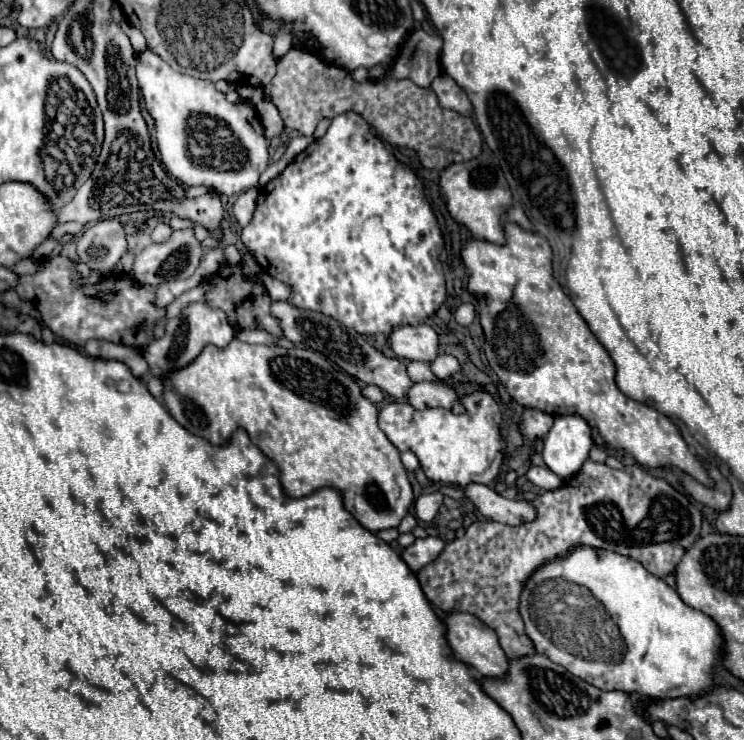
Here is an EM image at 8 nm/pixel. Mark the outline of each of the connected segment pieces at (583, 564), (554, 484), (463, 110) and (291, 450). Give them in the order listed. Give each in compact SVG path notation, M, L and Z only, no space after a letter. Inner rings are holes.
M590 546L574 548L566 558L556 558L536 570L522 592L520 614L526 624L526 634L534 642L538 654L548 656L570 674L600 690L638 692L658 700L706 696L716 686L716 664L722 660L724 650L724 638L718 624L710 616L686 606L674 588L652 576L640 562L628 556L594 550Z
M530 466L530 470L526 472L526 478L536 484L542 490L556 490L562 486L562 478L558 478L556 474L552 474L546 466Z
M440 74L430 84L430 88L436 92L438 102L440 102L442 108L450 108L450 110L456 110L464 116L472 116L472 104L468 100L466 92L448 74Z
M234 338L224 350L218 350L216 346L206 346L202 350L202 354L190 364L186 366L184 370L178 370L178 372L172 372L168 374L166 378L166 390L164 390L164 396L162 396L162 404L166 404L168 412L172 414L172 418L184 426L190 434L194 436L200 436L204 440L208 440L212 446L226 446L230 442L230 436L232 432L236 432L238 428L246 430L250 440L272 460L278 464L280 468L280 480L282 480L282 486L284 486L284 492L292 498L300 498L300 496L308 496L312 494L314 490L318 488L336 488L342 492L344 496L344 506L346 510L356 516L356 520L370 532L380 532L380 530L386 530L386 528L396 528L400 524L400 520L410 512L410 506L414 504L414 492L412 492L412 486L410 486L410 480L408 480L408 472L406 468L402 466L400 462L400 452L398 448L386 438L386 434L380 430L378 426L378 408L362 394L362 384L358 380L354 380L350 374L338 370L324 354L318 354L310 348L294 348L294 350L286 350L282 346L260 346L260 344L246 344L246 342L240 342L238 338Z

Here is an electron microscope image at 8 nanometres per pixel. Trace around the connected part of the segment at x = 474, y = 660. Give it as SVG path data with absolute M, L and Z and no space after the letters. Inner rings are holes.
M448 614L446 618L446 626L448 626L448 646L452 648L454 656L462 662L466 662L468 666L472 666L474 670L478 670L482 676L486 678L504 678L506 670L508 670L508 656L504 654L504 650L498 644L498 636L494 634L494 630L490 630L482 620L478 620L472 614Z

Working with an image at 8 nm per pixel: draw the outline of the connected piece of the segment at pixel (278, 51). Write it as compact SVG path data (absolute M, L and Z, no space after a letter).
M282 24L278 36L274 38L274 60L278 62L278 58L282 58L282 54L286 54L286 50L292 48L292 28L288 24Z

